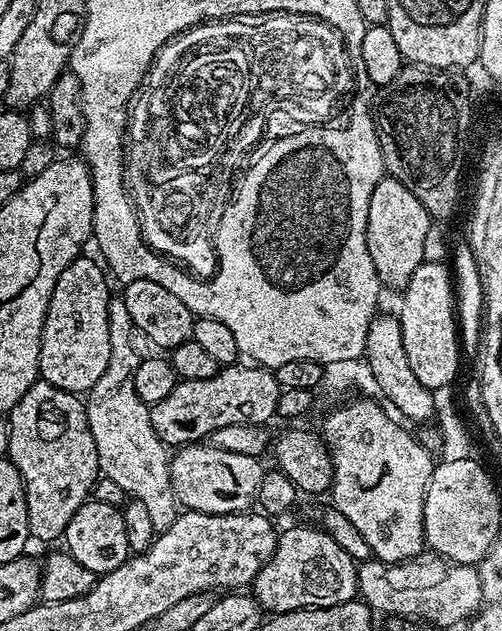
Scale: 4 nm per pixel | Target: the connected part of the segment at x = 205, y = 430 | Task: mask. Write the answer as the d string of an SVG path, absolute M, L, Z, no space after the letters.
M237 362L221 367L220 373L214 378L206 378L206 382L180 380L174 390L162 398L162 402L151 405L150 422L154 426L154 434L158 434L165 446L194 444L211 437L214 430L222 430L222 426L267 425L267 420L276 416L281 391L275 371L248 362Z

